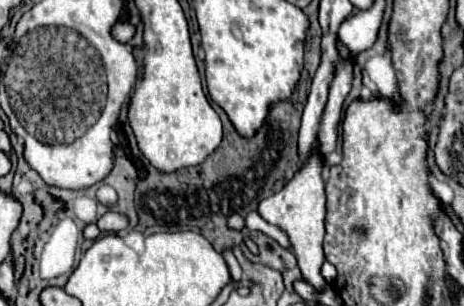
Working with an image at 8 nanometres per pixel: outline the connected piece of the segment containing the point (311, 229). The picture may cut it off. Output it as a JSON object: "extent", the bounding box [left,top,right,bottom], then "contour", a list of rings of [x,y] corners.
{"extent":[256,150,328,290],"contour":[[[314,150],[310,160],[306,160],[306,164],[300,166],[300,170],[294,174],[294,178],[288,184],[278,194],[272,194],[270,198],[260,200],[260,204],[256,208],[258,214],[266,222],[280,226],[288,232],[288,238],[292,242],[294,254],[298,258],[298,264],[300,264],[300,270],[304,274],[306,282],[318,290],[328,288],[328,284],[320,276],[320,266],[324,262],[322,240],[324,240],[324,212],[326,212],[326,194],[324,194],[322,172],[324,172],[324,162],[322,162],[318,150]]]}

